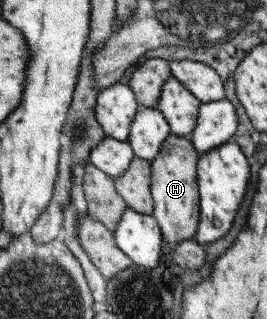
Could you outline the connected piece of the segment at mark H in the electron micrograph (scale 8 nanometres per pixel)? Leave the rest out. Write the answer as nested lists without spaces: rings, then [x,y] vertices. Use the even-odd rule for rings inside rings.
[[[171,134],[164,140],[160,155],[151,161],[153,215],[158,222],[166,244],[180,244],[193,240],[200,223],[200,197],[197,184],[197,162],[200,152],[188,137]]]

